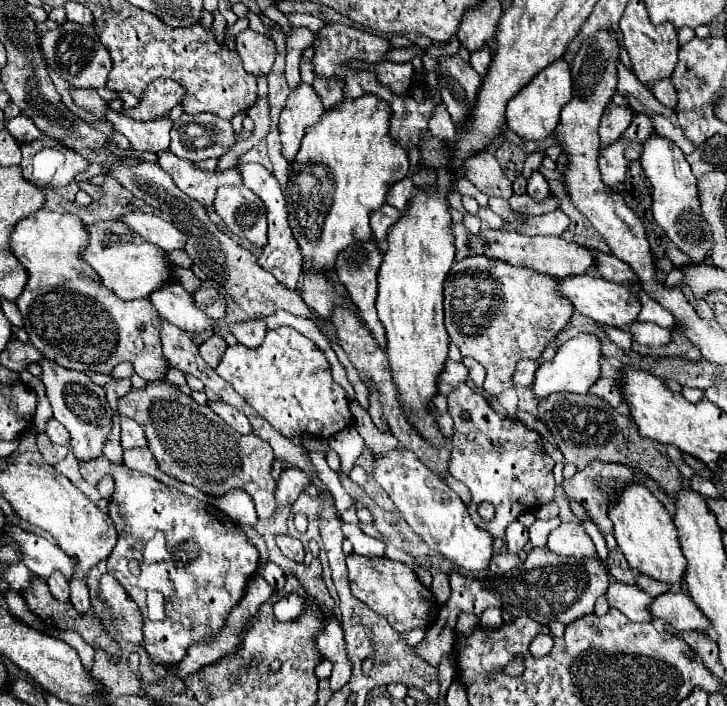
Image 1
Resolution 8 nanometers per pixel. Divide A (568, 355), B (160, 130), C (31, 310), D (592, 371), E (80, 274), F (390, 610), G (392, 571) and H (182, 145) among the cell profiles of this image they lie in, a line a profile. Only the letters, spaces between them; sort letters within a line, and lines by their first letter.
A D
B
C E
F G
H

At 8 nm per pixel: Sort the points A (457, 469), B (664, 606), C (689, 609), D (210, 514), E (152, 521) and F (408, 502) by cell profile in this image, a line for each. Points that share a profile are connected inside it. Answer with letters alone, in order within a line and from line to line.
A
B C
D E
F

